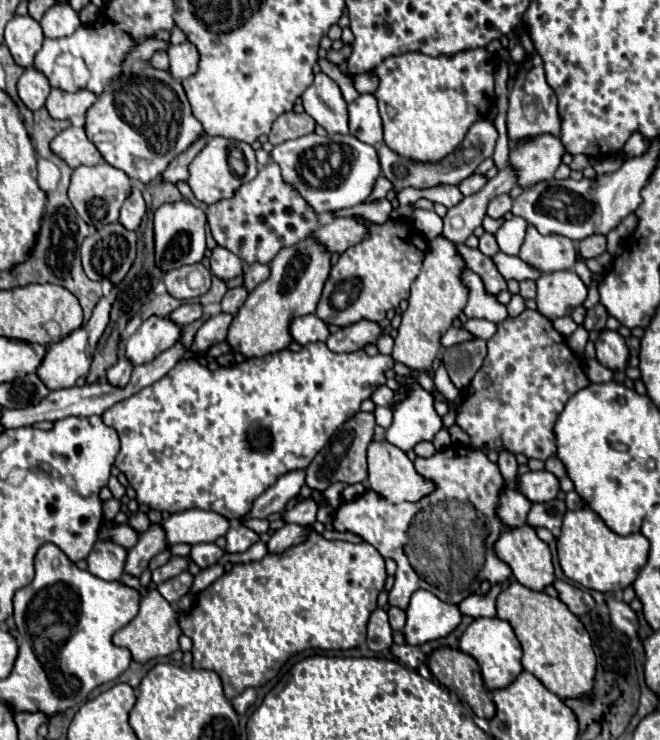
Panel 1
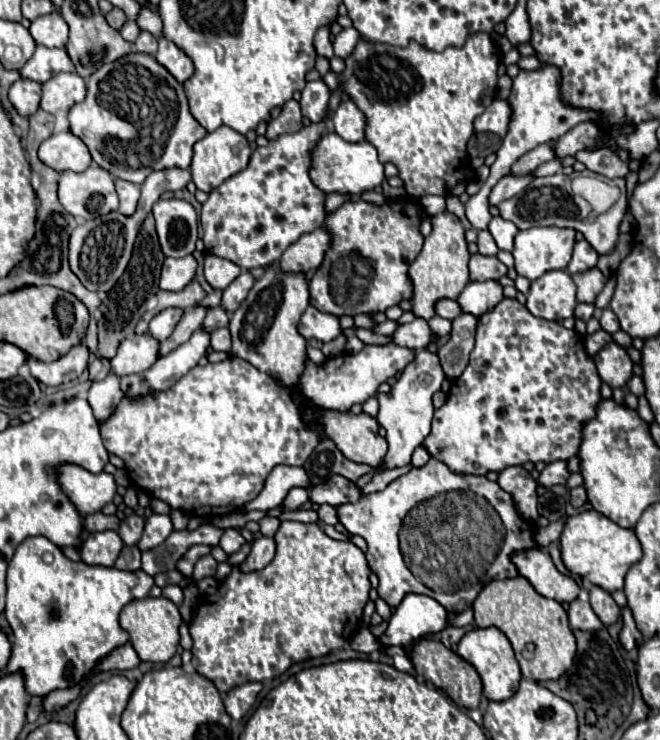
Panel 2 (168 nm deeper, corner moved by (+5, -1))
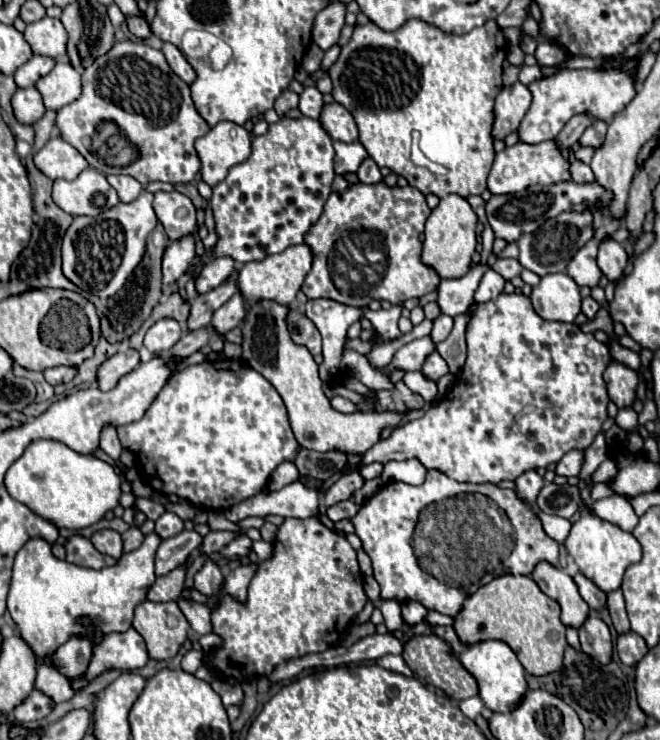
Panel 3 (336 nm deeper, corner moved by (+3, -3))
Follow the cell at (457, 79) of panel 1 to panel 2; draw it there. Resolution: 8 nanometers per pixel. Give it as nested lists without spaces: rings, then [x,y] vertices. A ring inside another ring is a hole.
[[[474,33],[470,35],[470,39],[466,41],[464,47],[446,47],[444,51],[436,53],[436,51],[428,51],[422,49],[420,45],[414,45],[414,41],[408,47],[394,47],[394,45],[366,45],[366,41],[358,41],[354,53],[346,59],[346,69],[340,75],[340,81],[344,81],[344,89],[346,93],[352,97],[352,101],[362,109],[362,113],[366,113],[368,125],[366,125],[366,141],[372,143],[378,151],[378,157],[382,163],[394,163],[398,167],[398,177],[404,181],[404,189],[408,191],[410,197],[422,199],[424,195],[448,195],[454,185],[458,181],[470,181],[476,179],[476,175],[472,173],[470,165],[468,165],[468,157],[466,157],[466,143],[472,137],[472,123],[474,119],[494,101],[496,97],[496,81],[498,81],[498,47],[496,43],[490,39],[488,33]]]

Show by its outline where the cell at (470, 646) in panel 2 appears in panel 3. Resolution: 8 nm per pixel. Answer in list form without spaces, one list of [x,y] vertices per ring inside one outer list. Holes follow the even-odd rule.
[[[488,639],[488,641],[480,641],[476,645],[470,645],[460,655],[460,663],[466,667],[466,671],[470,675],[474,675],[474,679],[478,683],[478,689],[480,689],[478,697],[482,699],[486,709],[490,709],[494,713],[510,713],[510,711],[514,711],[518,707],[518,703],[522,701],[524,693],[528,691],[526,671],[520,665],[514,651],[504,641]]]

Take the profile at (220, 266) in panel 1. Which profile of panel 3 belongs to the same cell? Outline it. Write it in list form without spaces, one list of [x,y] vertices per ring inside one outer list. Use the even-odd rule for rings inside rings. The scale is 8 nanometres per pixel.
[[[214,257],[208,265],[202,265],[196,277],[196,291],[206,293],[220,283],[236,269],[236,261],[232,257]]]

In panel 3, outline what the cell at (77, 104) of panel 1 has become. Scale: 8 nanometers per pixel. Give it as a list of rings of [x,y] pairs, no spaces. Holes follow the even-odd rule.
[[[56,63],[48,75],[38,79],[36,89],[40,91],[46,109],[58,111],[80,97],[80,73],[70,63]]]

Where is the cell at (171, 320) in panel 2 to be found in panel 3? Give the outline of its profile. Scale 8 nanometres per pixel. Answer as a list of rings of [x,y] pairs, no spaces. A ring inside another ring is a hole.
[[[162,319],[146,331],[144,347],[152,355],[158,355],[158,353],[168,351],[168,347],[172,347],[180,339],[180,335],[182,335],[182,329],[174,319]]]

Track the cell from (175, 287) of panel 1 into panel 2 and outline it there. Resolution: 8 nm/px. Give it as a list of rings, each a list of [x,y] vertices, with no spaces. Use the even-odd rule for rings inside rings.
[[[180,257],[180,259],[166,259],[162,265],[159,288],[177,292],[182,290],[196,277],[196,259]]]

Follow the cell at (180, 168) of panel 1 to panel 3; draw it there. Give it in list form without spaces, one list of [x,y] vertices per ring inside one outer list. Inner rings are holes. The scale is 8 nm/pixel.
[[[142,191],[132,203],[118,203],[96,217],[74,217],[62,239],[62,273],[66,279],[100,299],[112,297],[146,253],[146,237],[158,222],[153,200],[153,193]]]

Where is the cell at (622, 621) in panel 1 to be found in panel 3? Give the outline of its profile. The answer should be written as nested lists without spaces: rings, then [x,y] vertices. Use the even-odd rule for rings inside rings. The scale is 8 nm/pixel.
[[[576,573],[576,575],[574,575],[574,583],[578,585],[578,591],[580,591],[582,599],[584,599],[594,611],[600,611],[600,609],[606,605],[606,593],[602,593],[588,577],[584,577],[582,573]]]

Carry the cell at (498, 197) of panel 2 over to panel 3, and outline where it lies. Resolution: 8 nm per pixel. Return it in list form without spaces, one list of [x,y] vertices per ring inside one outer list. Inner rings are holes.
[[[518,141],[512,147],[506,147],[496,155],[492,171],[488,175],[488,191],[494,195],[502,193],[518,193],[530,185],[554,185],[560,181],[572,181],[570,177],[570,161],[564,159],[562,151],[558,149],[556,141],[542,141],[536,145]]]

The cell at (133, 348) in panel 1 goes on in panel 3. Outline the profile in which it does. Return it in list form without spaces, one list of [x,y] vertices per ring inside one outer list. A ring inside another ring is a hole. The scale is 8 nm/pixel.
[[[126,349],[126,351],[120,351],[120,353],[112,355],[96,371],[98,389],[100,391],[110,391],[112,387],[116,387],[116,383],[120,381],[120,377],[124,377],[134,367],[138,367],[138,363],[140,363],[138,351],[134,351],[134,349]]]

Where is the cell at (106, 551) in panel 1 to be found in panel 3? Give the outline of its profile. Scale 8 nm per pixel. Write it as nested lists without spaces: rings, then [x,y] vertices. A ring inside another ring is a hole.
[[[102,529],[102,531],[96,531],[92,537],[92,543],[94,547],[104,553],[104,555],[110,555],[114,559],[118,559],[122,555],[122,539],[120,539],[120,533],[118,531],[112,531],[112,529]]]

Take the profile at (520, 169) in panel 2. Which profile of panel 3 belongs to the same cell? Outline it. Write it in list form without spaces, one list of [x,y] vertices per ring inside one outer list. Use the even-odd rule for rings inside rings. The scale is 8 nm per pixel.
[[[578,113],[578,115],[574,115],[574,117],[564,125],[564,129],[560,131],[560,135],[556,137],[556,143],[560,143],[560,149],[566,149],[566,147],[574,145],[574,143],[580,139],[580,135],[584,133],[584,129],[586,129],[592,121],[594,121],[594,117],[590,117],[588,113]]]

